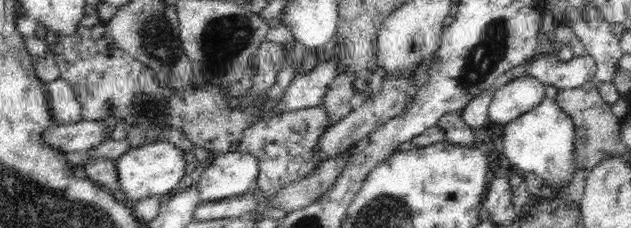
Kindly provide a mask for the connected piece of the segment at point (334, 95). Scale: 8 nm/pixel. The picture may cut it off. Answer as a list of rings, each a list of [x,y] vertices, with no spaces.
[[[344,71],[344,73],[336,75],[328,85],[322,106],[325,107],[328,118],[333,123],[346,117],[352,111],[351,98],[355,94],[352,81],[354,78]]]

